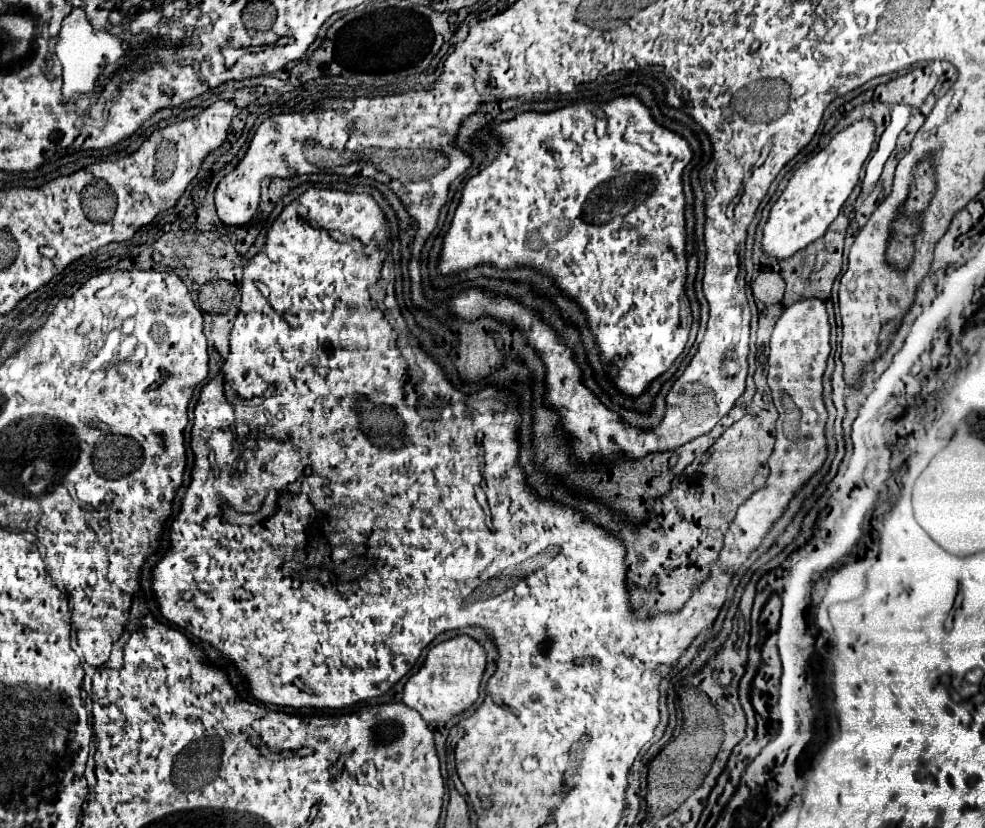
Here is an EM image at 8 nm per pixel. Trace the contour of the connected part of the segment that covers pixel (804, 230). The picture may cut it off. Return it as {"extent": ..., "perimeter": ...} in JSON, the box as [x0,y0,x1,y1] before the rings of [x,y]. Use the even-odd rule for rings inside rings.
{"extent":[763,120,875,258],"perimeter":[[[859,120],[841,130],[821,152],[797,168],[787,188],[769,212],[769,220],[763,228],[763,250],[777,258],[789,258],[797,250],[807,248],[821,238],[829,224],[839,216],[841,206],[859,182],[863,162],[869,158],[875,142],[875,126],[871,120]]]}

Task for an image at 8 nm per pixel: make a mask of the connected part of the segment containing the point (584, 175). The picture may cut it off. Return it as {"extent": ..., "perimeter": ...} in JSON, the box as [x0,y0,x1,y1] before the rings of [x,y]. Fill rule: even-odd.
{"extent":[437,96,693,398],"perimeter":[[[617,96],[617,98],[603,102],[603,104],[595,104],[595,102],[573,104],[573,106],[553,110],[553,112],[521,112],[515,118],[497,124],[491,130],[491,136],[499,138],[501,148],[495,156],[495,160],[487,168],[483,168],[481,172],[471,176],[463,186],[461,202],[455,210],[455,216],[451,220],[449,230],[443,236],[443,248],[441,248],[441,254],[437,260],[439,274],[441,276],[453,276],[453,274],[459,274],[459,272],[465,272],[469,268],[483,266],[483,264],[493,266],[497,270],[513,270],[513,268],[527,266],[527,268],[533,268],[537,272],[547,274],[549,280],[571,302],[577,302],[581,306],[581,310],[585,312],[587,326],[589,326],[589,332],[593,334],[595,346],[601,352],[601,360],[603,362],[617,360],[617,366],[613,368],[613,374],[607,380],[623,396],[629,396],[629,398],[643,396],[649,390],[651,382],[655,378],[659,378],[663,372],[667,372],[669,366],[675,362],[675,358],[683,352],[687,338],[689,338],[691,322],[693,322],[689,298],[685,294],[687,250],[685,250],[685,232],[683,232],[683,226],[685,226],[683,170],[693,158],[693,150],[691,150],[689,142],[681,134],[659,124],[653,118],[653,114],[649,112],[649,108],[637,96]]]}

